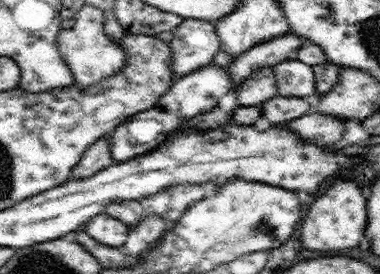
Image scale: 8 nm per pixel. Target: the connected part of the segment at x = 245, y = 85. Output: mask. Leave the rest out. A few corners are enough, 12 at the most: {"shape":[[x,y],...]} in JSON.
{"shape":[[272,66],[234,87],[240,106],[262,105],[279,93]]}

